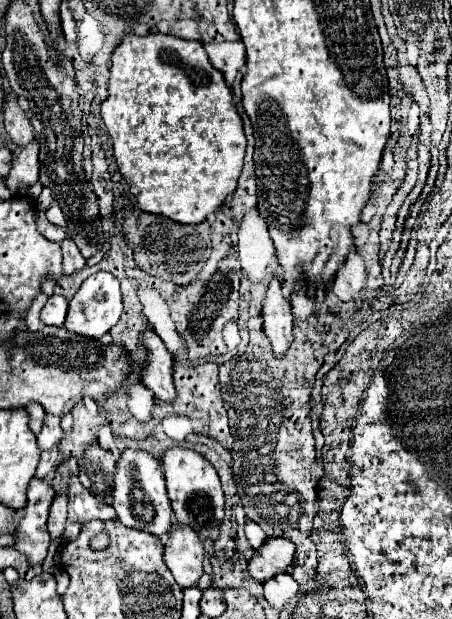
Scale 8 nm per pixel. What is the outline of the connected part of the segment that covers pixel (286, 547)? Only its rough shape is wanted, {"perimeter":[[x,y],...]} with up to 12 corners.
{"perimeter":[[269,538],[249,560],[249,574],[265,582],[293,564],[295,544]]}

